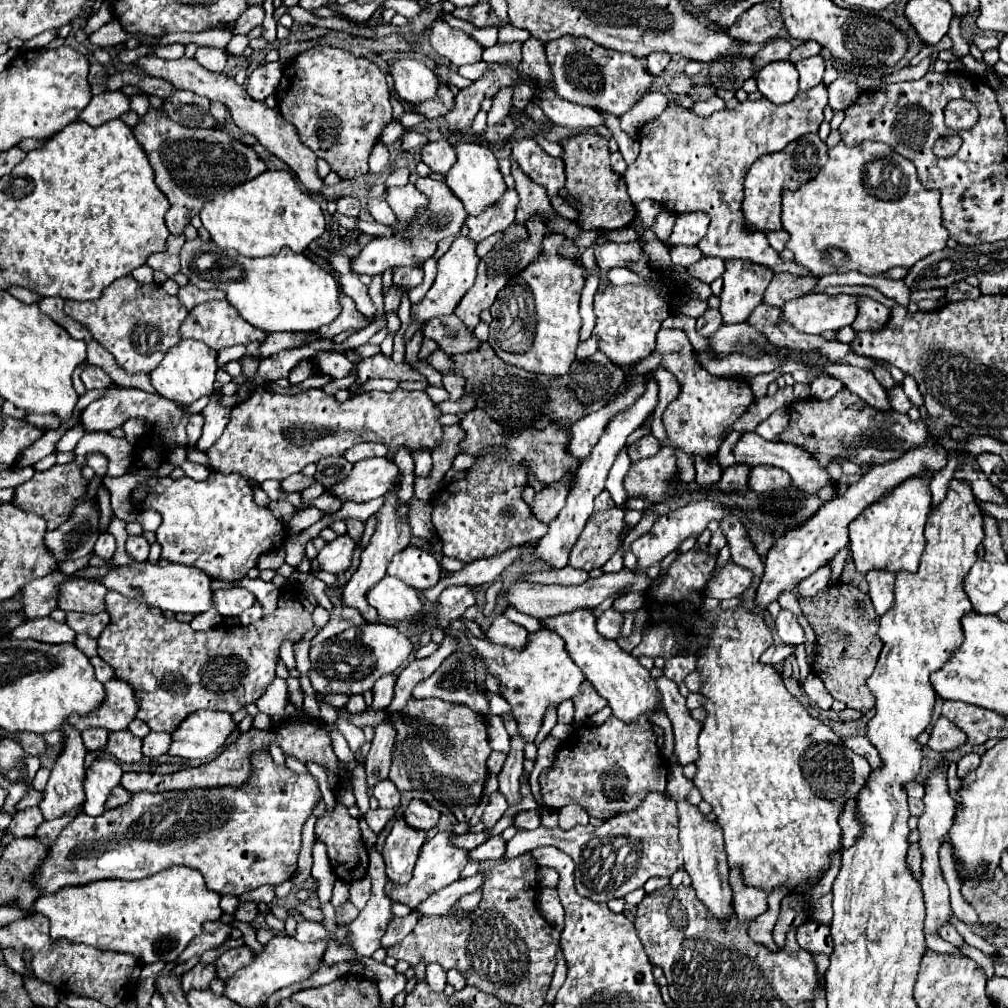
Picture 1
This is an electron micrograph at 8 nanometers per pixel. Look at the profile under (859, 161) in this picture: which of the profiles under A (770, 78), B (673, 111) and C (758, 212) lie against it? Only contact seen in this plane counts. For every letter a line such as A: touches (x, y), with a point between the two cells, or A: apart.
A: apart
B: touches (801, 266)
C: touches (798, 187)

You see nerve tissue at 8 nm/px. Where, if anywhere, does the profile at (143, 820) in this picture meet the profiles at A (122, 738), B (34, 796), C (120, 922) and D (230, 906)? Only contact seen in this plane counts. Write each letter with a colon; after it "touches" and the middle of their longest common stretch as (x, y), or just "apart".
A: apart
B: apart
C: touches (138, 879)
D: touches (230, 894)

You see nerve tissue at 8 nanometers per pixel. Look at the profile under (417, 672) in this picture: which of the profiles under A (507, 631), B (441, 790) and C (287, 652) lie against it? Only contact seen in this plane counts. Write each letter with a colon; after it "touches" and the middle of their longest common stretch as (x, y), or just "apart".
A: apart
B: touches (400, 709)
C: apart

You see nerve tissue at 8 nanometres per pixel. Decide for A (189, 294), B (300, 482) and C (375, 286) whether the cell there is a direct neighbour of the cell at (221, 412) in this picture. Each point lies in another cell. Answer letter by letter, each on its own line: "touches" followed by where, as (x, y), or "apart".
A: apart
B: apart
C: apart

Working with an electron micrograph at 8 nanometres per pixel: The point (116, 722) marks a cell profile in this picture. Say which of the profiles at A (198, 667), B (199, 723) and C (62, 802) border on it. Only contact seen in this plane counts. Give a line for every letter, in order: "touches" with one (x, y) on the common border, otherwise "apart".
A: touches (132, 690)
B: apart
C: touches (73, 727)

